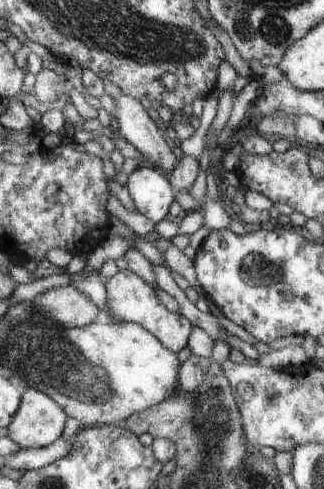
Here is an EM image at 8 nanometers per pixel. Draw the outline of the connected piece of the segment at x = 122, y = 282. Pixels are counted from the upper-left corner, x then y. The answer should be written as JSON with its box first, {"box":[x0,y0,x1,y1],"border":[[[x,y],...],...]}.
{"box":[104,266,192,353],"border":[[[125,266],[115,276],[109,278],[104,284],[107,290],[107,304],[109,304],[109,314],[113,322],[133,322],[141,324],[147,328],[161,344],[170,352],[179,353],[183,348],[188,346],[190,331],[192,325],[189,320],[179,314],[179,312],[170,312],[160,302],[156,289],[147,284],[141,276],[131,272]]]}

